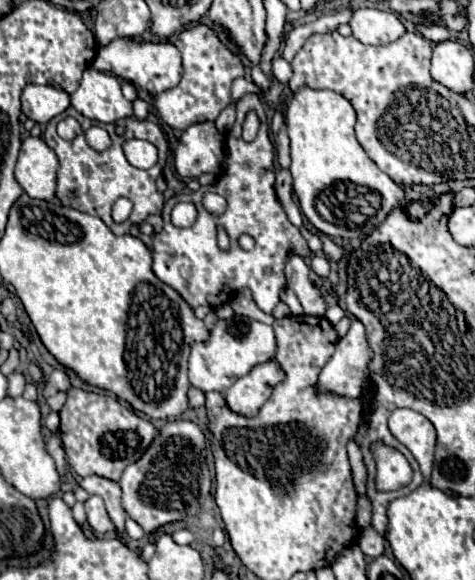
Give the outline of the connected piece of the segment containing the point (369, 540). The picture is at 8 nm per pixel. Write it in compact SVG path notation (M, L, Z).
M368 526L365 533L361 533L359 537L359 547L367 557L375 559L384 553L384 536L379 535L372 526Z

